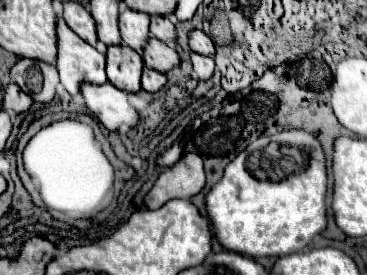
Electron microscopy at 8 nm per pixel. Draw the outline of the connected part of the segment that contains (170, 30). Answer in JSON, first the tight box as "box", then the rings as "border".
{"box":[152,16,176,44],"border":[[[152,16],[152,34],[168,44],[176,44],[176,28],[166,16]]]}

